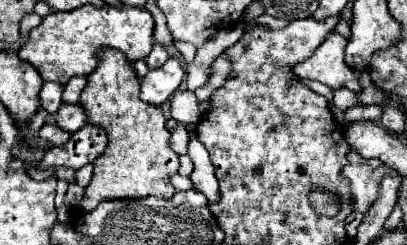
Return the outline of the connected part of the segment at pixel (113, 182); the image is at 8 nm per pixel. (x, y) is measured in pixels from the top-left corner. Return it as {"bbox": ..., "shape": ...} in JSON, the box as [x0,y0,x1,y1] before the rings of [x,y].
{"bbox":[78,49,180,213],"shape":[[[104,49],[100,55],[102,57],[98,59],[98,67],[94,69],[94,73],[88,75],[88,87],[84,87],[78,105],[82,105],[86,109],[86,115],[90,117],[88,123],[98,125],[106,131],[108,147],[106,147],[104,155],[94,161],[94,175],[92,175],[90,185],[86,187],[84,199],[80,201],[80,209],[84,213],[94,211],[98,207],[98,203],[106,201],[106,199],[140,199],[140,197],[148,197],[148,195],[164,197],[164,199],[172,197],[174,187],[170,185],[170,175],[174,175],[180,165],[178,165],[178,155],[174,155],[174,151],[170,151],[170,143],[168,143],[170,131],[166,131],[166,127],[164,127],[166,119],[162,115],[162,109],[140,101],[140,81],[120,51]]]}

